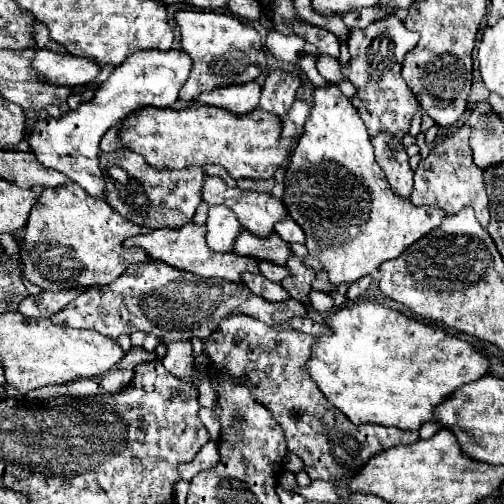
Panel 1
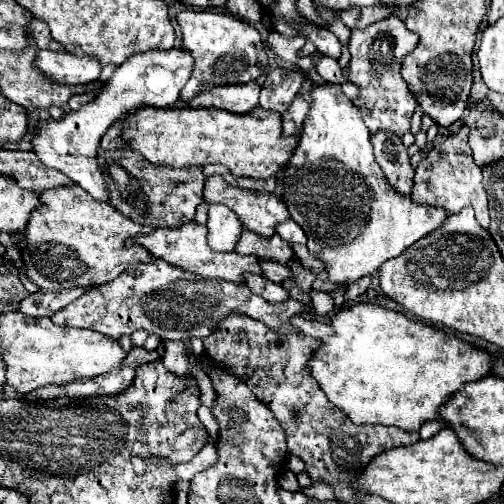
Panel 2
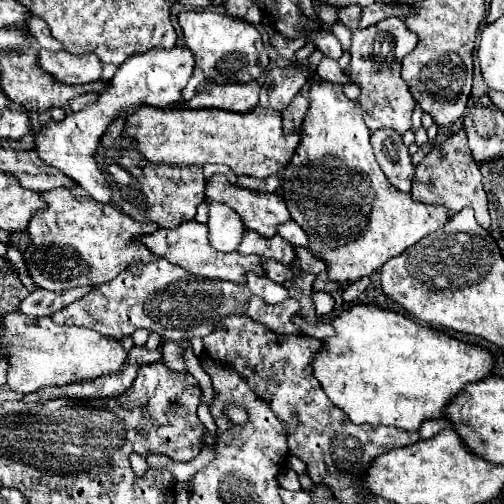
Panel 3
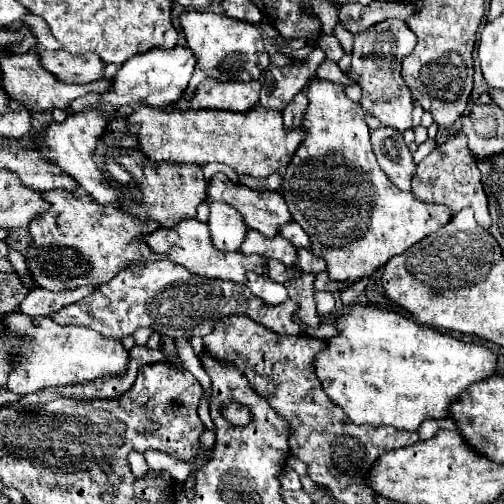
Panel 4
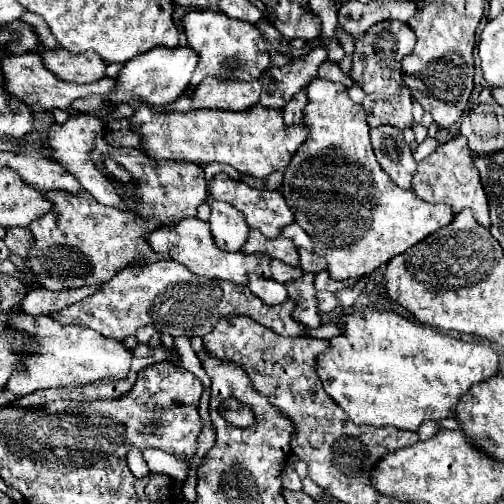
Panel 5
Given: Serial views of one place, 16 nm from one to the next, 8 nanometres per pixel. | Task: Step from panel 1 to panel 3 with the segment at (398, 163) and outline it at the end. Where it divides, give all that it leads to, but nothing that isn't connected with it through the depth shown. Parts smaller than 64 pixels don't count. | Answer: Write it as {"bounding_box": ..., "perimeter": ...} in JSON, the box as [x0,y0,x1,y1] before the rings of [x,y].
{"bounding_box":[372,128,416,192],"perimeter":[[[380,128],[372,132],[372,146],[376,160],[388,180],[402,192],[410,192],[416,166],[412,164],[412,156],[402,142],[402,136],[396,130]]]}

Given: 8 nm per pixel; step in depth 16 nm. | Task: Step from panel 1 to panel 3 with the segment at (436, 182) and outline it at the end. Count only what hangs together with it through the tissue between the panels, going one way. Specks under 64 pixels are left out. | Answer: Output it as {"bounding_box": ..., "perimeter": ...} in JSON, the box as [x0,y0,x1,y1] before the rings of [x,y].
{"bounding_box":[412,130,490,228],"perimeter":[[[464,130],[450,136],[444,144],[436,146],[418,166],[416,176],[412,182],[412,196],[426,204],[444,204],[450,208],[452,214],[460,212],[462,208],[470,206],[476,212],[476,220],[482,228],[490,226],[490,214],[488,214],[488,198],[482,188],[482,174],[478,170],[478,164],[472,158],[472,152],[468,148],[468,138]]]}

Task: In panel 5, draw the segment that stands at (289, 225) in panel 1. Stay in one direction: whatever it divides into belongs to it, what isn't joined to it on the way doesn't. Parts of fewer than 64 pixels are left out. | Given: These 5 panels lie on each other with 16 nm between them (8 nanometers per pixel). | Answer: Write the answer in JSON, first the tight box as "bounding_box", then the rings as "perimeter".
{"bounding_box":[284,222,314,252],"perimeter":[[[296,222],[290,224],[288,228],[284,228],[284,236],[286,236],[288,240],[292,240],[298,248],[304,248],[304,250],[308,250],[308,252],[314,250],[314,244],[312,244],[310,236],[308,236]]]}

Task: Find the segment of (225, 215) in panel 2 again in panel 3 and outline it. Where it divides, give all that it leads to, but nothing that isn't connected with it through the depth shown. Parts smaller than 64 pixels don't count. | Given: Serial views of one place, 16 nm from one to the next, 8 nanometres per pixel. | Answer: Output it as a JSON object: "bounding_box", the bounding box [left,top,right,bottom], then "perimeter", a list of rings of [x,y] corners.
{"bounding_box":[208,202,246,252],"perimeter":[[[212,202],[208,206],[210,206],[210,218],[208,218],[210,244],[220,252],[238,250],[240,240],[244,238],[246,232],[246,226],[238,216],[238,212],[220,202]]]}

